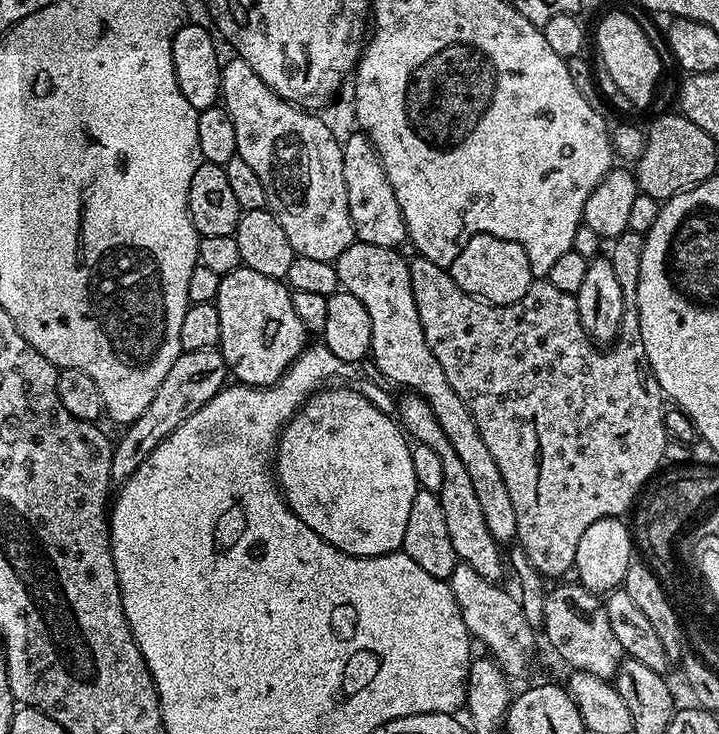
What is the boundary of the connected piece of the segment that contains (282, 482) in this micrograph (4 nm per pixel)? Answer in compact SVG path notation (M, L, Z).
M325 386L319 392L315 392L312 397L293 414L292 420L280 433L280 442L276 450L276 458L274 461L274 475L276 483L283 495L284 501L288 503L288 508L294 514L298 514L298 518L302 518L302 522L306 522L306 526L310 526L310 530L314 534L318 534L321 540L325 540L329 548L337 548L351 556L381 556L382 554L390 554L391 552L399 552L404 547L404 539L406 538L406 522L410 518L410 506L414 502L418 485L414 478L414 465L410 463L410 440L402 431L399 423L393 417L382 414L382 410L378 410L378 406L374 406L364 396L363 391L352 388L332 388L336 386Z

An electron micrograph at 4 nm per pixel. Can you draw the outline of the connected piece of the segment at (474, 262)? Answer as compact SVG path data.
M478 234L463 247L449 268L451 277L471 296L494 305L510 305L522 298L534 282L525 248L496 235Z

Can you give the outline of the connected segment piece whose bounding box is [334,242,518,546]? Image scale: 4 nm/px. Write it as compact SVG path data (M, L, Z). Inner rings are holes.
M353 242L349 248L342 250L342 254L334 262L340 288L354 294L354 298L358 298L358 302L366 306L366 314L370 314L370 360L376 363L377 370L389 380L389 385L397 384L404 388L400 390L421 396L430 410L434 410L438 426L442 426L446 438L450 438L458 453L462 466L466 466L470 473L470 482L482 509L482 519L490 530L490 538L494 538L498 545L511 545L516 540L518 518L514 515L514 502L510 502L510 490L506 490L502 470L498 470L494 454L490 454L486 442L482 442L470 410L466 410L462 398L454 394L454 386L450 386L442 366L438 366L438 358L434 358L430 346L426 346L426 334L422 334L418 306L414 306L414 294L411 292L409 261L401 260L400 254L395 248Z

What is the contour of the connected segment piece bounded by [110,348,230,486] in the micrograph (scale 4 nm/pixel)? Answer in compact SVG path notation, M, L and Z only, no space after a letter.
M207 348L206 350L190 350L181 352L174 366L166 373L166 378L162 378L162 386L158 386L158 394L154 394L154 402L146 406L146 410L130 425L123 429L120 441L115 441L112 449L112 461L110 462L110 474L112 475L113 485L119 486L125 484L132 477L134 470L142 466L142 462L159 446L164 439L174 430L178 430L180 424L186 423L194 413L202 410L202 406L213 403L220 392L220 387L224 384L224 379L229 379L230 373L228 363L224 360L224 355L216 348Z

